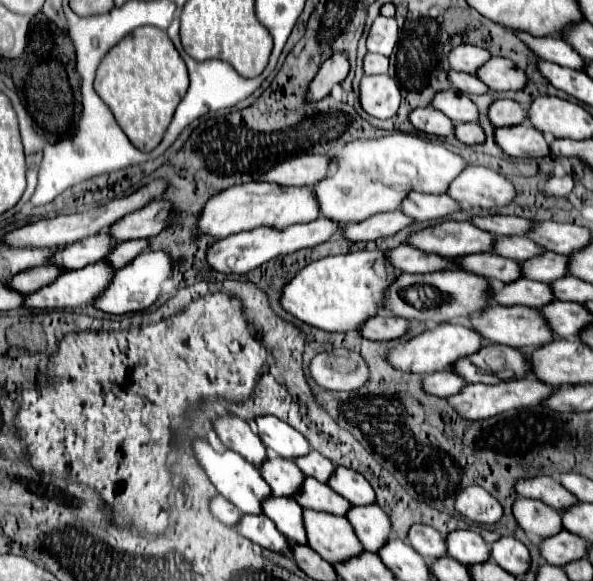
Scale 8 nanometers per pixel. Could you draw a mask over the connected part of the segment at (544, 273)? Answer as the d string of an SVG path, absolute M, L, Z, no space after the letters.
M549 251L545 259L537 259L537 263L525 263L525 271L529 271L529 279L537 279L543 283L553 283L561 277L569 277L569 255L559 255Z

